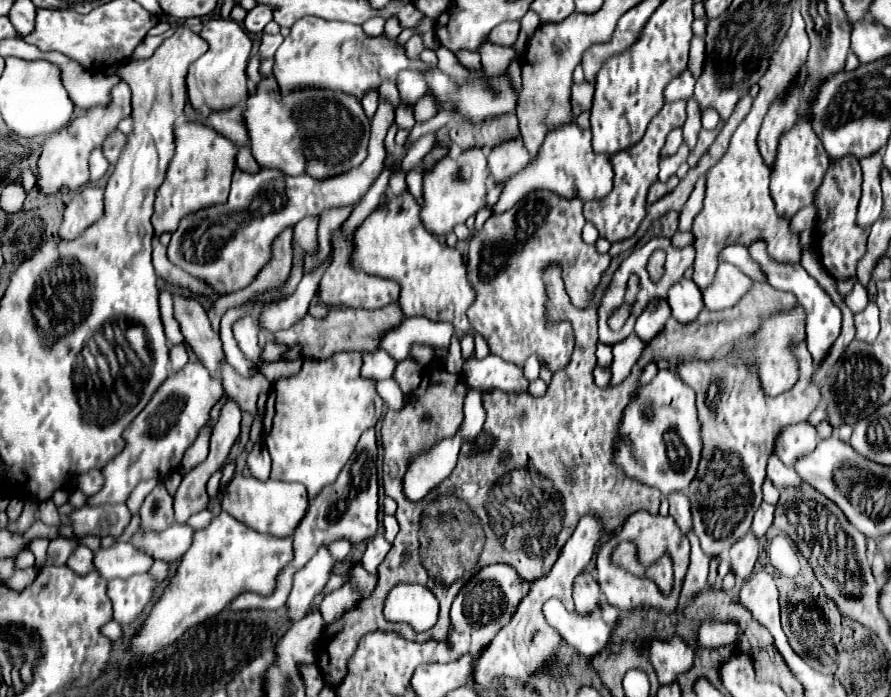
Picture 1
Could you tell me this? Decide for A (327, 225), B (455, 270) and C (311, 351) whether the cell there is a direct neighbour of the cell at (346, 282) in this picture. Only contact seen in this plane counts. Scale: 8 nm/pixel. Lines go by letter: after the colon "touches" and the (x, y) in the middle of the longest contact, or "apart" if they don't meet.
A: touches (331, 239)
B: touches (371, 274)
C: touches (363, 308)

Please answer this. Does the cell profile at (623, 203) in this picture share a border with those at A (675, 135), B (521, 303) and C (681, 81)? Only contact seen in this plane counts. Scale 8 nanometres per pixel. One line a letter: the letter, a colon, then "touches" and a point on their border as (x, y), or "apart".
A: touches (665, 140)
B: touches (583, 213)
C: touches (676, 100)

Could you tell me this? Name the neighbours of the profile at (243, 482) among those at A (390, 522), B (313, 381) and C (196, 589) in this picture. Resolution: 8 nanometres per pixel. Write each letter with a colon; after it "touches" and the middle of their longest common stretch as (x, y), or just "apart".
A: apart
B: touches (294, 481)
C: touches (252, 528)

